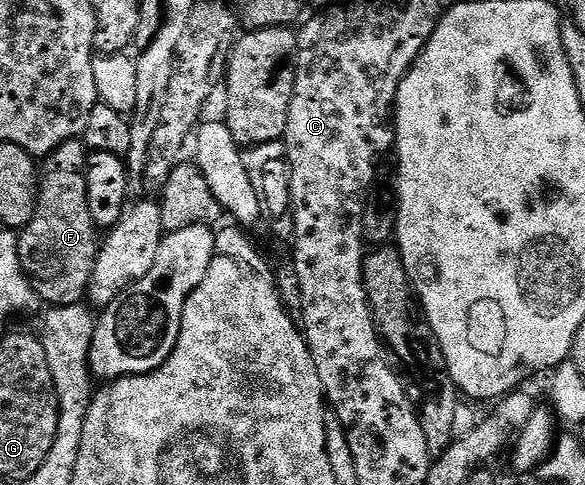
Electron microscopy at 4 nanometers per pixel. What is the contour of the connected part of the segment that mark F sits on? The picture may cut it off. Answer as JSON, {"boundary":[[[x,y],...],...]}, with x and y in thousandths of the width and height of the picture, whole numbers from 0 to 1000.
{"boundary":[[[140,289],[115,291],[72,334],[67,369],[67,421],[60,425],[56,452],[31,482],[32,532],[48,579],[60,596],[68,623],[82,631],[132,629],[147,614],[152,575],[159,567],[166,528],[166,474],[152,443],[149,416],[149,326],[152,309]]]}

